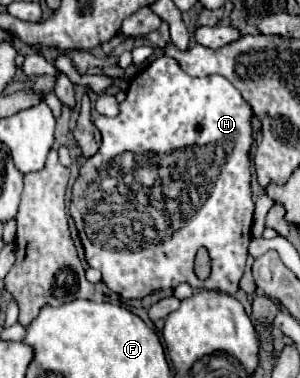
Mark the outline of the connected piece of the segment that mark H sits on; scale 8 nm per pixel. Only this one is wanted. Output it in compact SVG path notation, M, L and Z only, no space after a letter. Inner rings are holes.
M157 56L151 60L151 64L139 72L127 88L127 98L121 102L121 112L115 118L107 118L107 116L99 116L95 120L95 126L101 130L103 134L103 144L97 150L95 156L87 158L79 170L79 176L73 184L71 190L71 218L75 222L75 228L79 232L83 250L85 250L85 260L91 268L97 268L103 276L103 282L117 292L123 300L131 300L131 298L145 298L147 294L151 294L153 290L163 290L163 288L175 288L181 282L187 282L191 288L205 288L205 290L219 290L225 294L235 294L239 290L239 280L243 276L245 270L245 260L247 260L247 246L251 242L251 222L253 222L253 200L251 200L251 164L249 164L249 146L251 146L251 106L241 98L239 90L223 76L219 74L211 74L211 76L189 76L187 72L183 72L183 68L179 66L179 62L171 56ZM129 154L129 168L125 170L125 162L123 156ZM205 246L211 262L213 262L213 270L211 276L207 280L197 280L195 272L193 272L193 256L197 254L197 250Z

